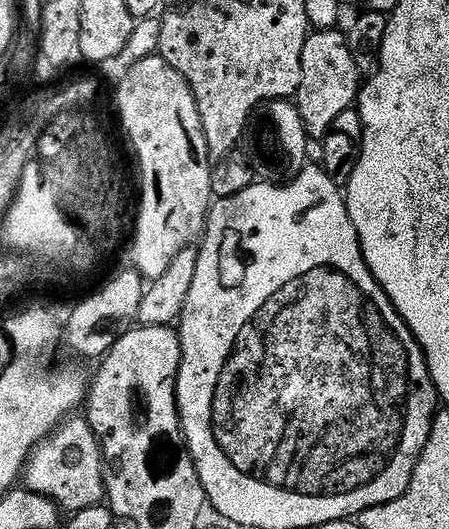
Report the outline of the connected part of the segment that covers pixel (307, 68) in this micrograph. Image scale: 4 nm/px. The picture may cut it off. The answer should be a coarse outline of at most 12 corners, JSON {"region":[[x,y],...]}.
{"region":[[308,33],[299,115],[308,139],[356,105],[361,75],[346,33]]}

